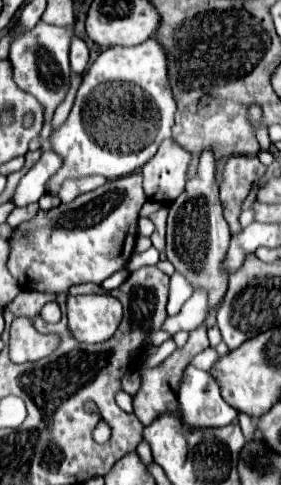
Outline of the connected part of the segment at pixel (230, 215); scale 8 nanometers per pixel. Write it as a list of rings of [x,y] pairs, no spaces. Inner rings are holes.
[[[231,156],[221,186],[221,200],[225,208],[225,220],[229,222],[231,234],[241,232],[239,226],[239,206],[245,200],[251,186],[265,174],[265,166],[259,162],[257,156]]]

